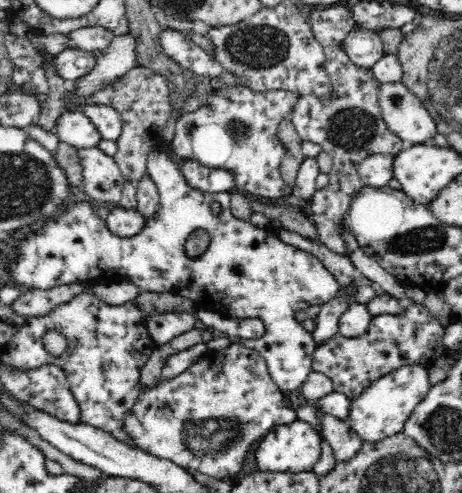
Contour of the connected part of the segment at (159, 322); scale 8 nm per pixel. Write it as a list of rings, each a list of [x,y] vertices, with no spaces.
[[[195,311],[153,314],[145,318],[149,336],[154,340],[156,348],[171,343],[175,337],[187,331],[193,331],[197,323]]]

